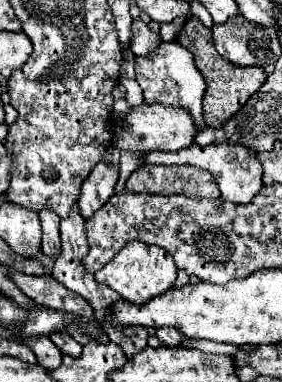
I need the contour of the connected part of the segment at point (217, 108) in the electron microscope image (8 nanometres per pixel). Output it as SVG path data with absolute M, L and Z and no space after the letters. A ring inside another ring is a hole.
M190 17L182 31L176 37L176 43L180 43L182 47L186 47L196 61L196 67L200 69L200 73L206 79L206 93L204 93L204 121L206 125L212 127L220 127L224 125L224 121L228 121L228 117L232 113L236 113L246 101L248 97L260 89L260 85L266 81L266 71L262 67L238 67L238 65L230 65L228 61L224 61L214 45L212 45L212 33L206 25L200 23L200 19Z

